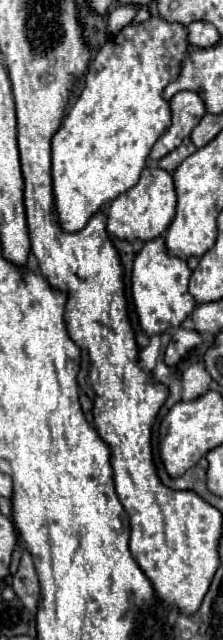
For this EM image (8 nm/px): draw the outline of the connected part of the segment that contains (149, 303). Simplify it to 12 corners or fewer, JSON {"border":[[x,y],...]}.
{"border":[[165,237],[135,257],[131,295],[147,335],[195,309],[191,271]]}

